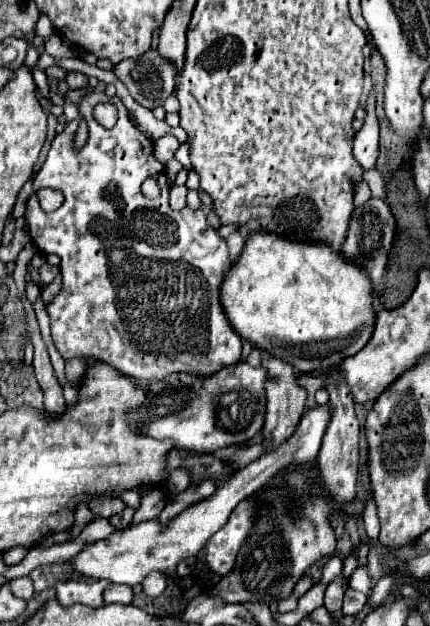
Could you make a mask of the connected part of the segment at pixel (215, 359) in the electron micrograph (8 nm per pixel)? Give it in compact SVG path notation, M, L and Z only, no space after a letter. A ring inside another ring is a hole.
M93 93L89 95L81 105L79 105L79 113L81 117L87 121L89 127L89 137L87 143L81 149L75 149L75 135L77 135L77 121L67 123L65 131L59 133L53 143L51 149L47 153L47 159L41 167L41 171L35 175L35 183L33 189L39 191L43 187L51 187L63 193L65 201L63 205L53 211L53 213L45 213L39 207L39 199L37 195L31 195L27 201L27 211L25 211L25 221L29 227L29 235L33 239L33 243L37 245L39 251L43 253L55 253L61 259L61 277L63 277L63 287L59 291L59 295L55 297L55 301L51 301L47 305L47 313L51 319L51 337L53 343L57 347L57 351L61 353L61 357L73 359L73 357L95 357L103 363L109 363L111 367L119 369L123 375L127 377L137 377L141 381L153 381L153 379L163 379L165 375L171 373L179 373L179 371L187 371L187 373L195 373L195 375L211 375L215 371L219 371L225 365L233 365L241 359L241 337L237 333L233 333L233 325L229 325L229 319L225 315L225 309L221 307L221 281L225 279L225 275L231 269L231 259L229 259L229 251L227 251L227 243L217 235L217 231L207 223L205 213L203 211L191 211L191 209L181 209L181 211L173 211L169 207L169 183L165 177L165 167L155 159L153 155L153 141L149 137L145 137L131 121L127 109L121 105L121 101L117 97L107 97L105 93ZM97 103L111 103L117 107L117 123L111 129L105 129L101 123L97 123L97 119L93 117L93 109ZM153 177L159 187L161 187L161 195L157 199L145 199L141 195L141 183L143 179Z

